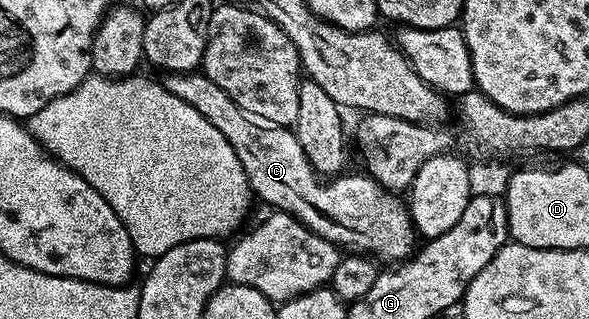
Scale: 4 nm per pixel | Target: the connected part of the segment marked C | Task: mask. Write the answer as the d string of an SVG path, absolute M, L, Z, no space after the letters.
M201 71L166 73L164 84L169 93L196 107L196 111L228 139L232 151L236 151L236 159L244 167L251 194L271 205L271 210L290 213L301 225L307 225L316 235L343 251L373 255L386 263L401 263L414 256L420 237L407 202L403 198L401 201L397 192L383 189L373 176L339 175L323 179L304 155L293 128L263 123L251 117Z

